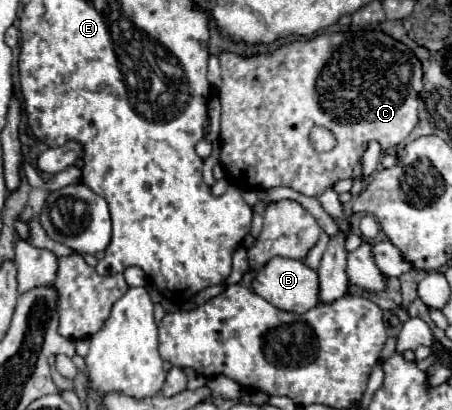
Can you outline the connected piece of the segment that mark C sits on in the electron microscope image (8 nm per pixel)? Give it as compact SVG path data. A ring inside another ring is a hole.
M359 30L359 32L337 32L337 34L321 34L315 36L311 40L303 40L303 42L293 42L293 44L285 44L281 46L277 52L273 54L261 54L261 56L253 56L253 58L241 58L237 54L221 54L219 56L221 62L221 76L223 76L223 84L219 88L219 100L221 100L221 166L225 168L227 180L235 186L241 186L245 190L269 190L269 188L277 188L277 186L287 186L293 188L295 192L301 192L305 196L317 198L321 196L327 188L331 188L337 180L345 180L353 176L353 168L355 164L361 160L363 148L367 142L375 140L381 144L383 150L395 148L399 146L409 134L411 130L417 126L417 106L419 106L419 92L423 88L421 82L421 62L415 58L415 54L401 42L393 40L391 36L377 32L377 30ZM313 126L323 126L327 130L331 130L337 138L337 144L333 150L329 152L317 152L311 142L309 142L309 132Z

